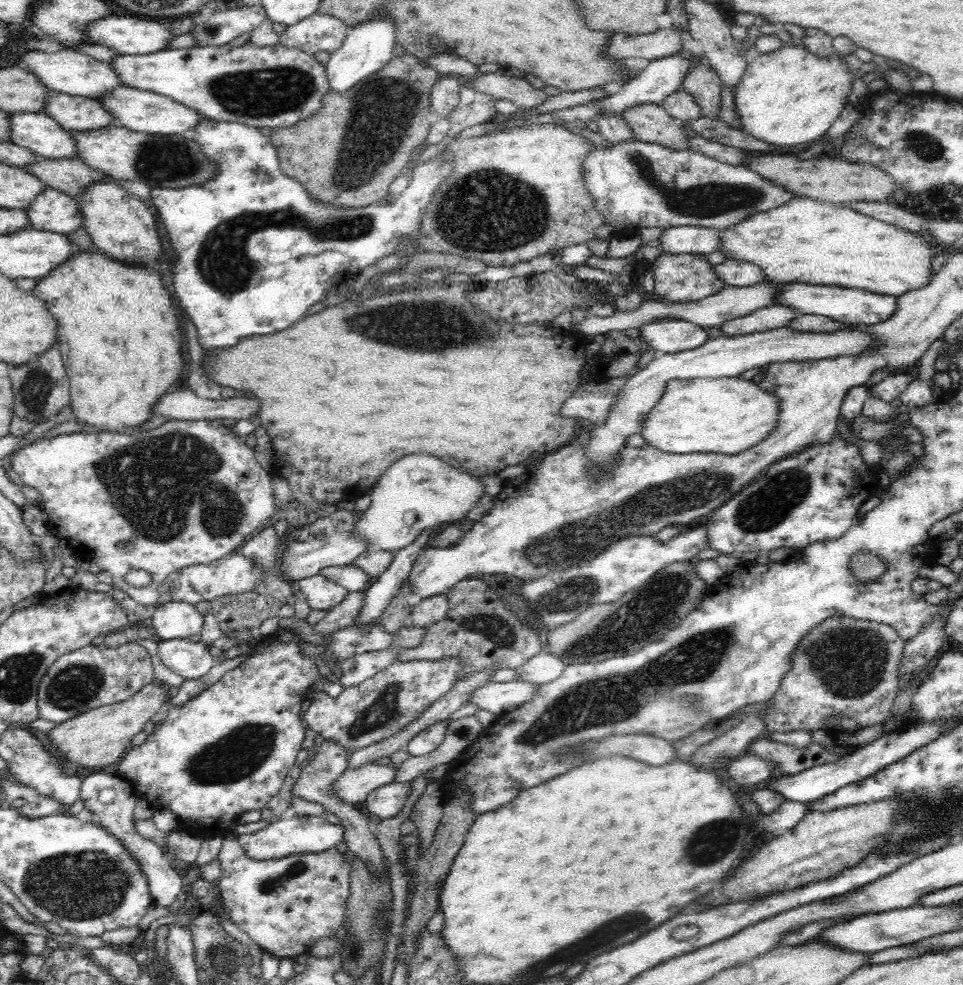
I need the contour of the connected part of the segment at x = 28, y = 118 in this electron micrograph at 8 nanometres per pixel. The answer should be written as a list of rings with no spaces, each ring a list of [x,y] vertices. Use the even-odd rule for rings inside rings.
[[[42,113],[9,114],[9,142],[46,159],[72,158],[77,149],[71,132]]]

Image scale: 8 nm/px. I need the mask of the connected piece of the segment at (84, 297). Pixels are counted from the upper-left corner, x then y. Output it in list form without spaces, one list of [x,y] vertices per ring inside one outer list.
[[[79,250],[72,254],[68,260],[64,260],[62,264],[58,264],[56,268],[52,268],[44,278],[36,278],[36,284],[32,290],[29,291],[36,298],[40,299],[54,320],[56,321],[56,336],[57,344],[61,353],[61,357],[69,378],[69,389],[71,392],[71,405],[73,408],[73,418],[84,424],[93,426],[96,431],[110,431],[110,432],[127,432],[132,431],[132,427],[146,422],[152,416],[152,404],[166,394],[168,386],[172,382],[176,382],[182,374],[182,332],[180,332],[180,324],[178,324],[178,311],[172,307],[172,300],[168,290],[164,288],[160,281],[160,275],[157,270],[150,269],[143,264],[124,264],[116,258],[109,258],[102,251],[93,250]]]

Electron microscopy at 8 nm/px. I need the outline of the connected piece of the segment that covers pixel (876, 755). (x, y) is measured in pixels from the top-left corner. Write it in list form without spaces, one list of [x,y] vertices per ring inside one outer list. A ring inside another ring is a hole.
[[[920,723],[919,725],[910,725],[904,731],[895,731],[889,735],[883,734],[880,738],[873,740],[871,743],[860,747],[855,753],[838,758],[833,763],[819,764],[812,768],[807,768],[798,774],[789,776],[774,776],[768,780],[767,784],[772,790],[779,792],[786,801],[792,800],[794,802],[814,802],[826,794],[836,792],[846,784],[864,780],[866,776],[878,772],[882,766],[888,766],[892,762],[902,760],[904,756],[908,756],[914,748],[924,746],[928,742],[932,742],[938,734],[940,734],[942,727],[938,723]]]

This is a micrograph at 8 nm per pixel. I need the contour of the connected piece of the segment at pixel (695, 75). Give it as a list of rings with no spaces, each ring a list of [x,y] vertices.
[[[700,56],[700,60],[694,60],[690,64],[691,70],[681,83],[682,90],[694,98],[699,105],[701,116],[718,119],[723,86],[718,72],[712,69],[704,56]]]

